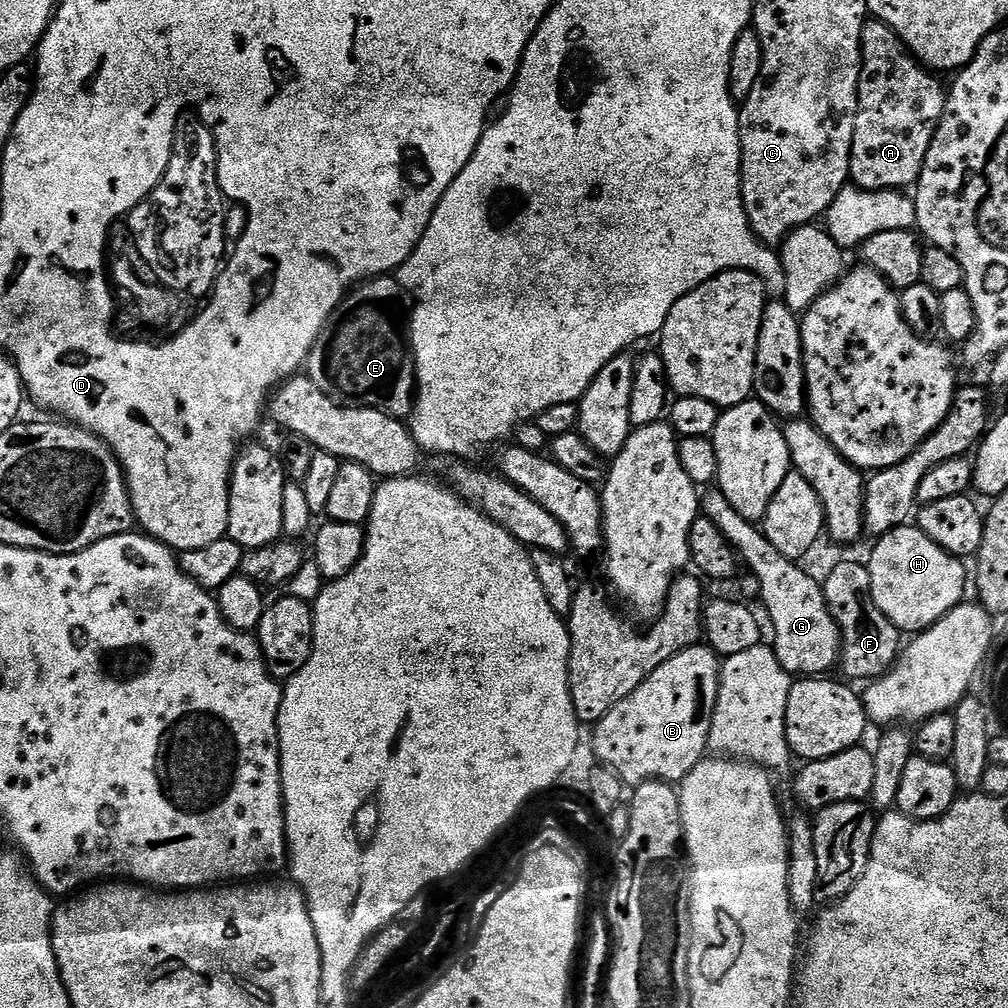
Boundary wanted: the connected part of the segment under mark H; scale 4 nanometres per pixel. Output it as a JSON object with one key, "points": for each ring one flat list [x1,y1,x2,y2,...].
{"points":[[901,526,892,529,875,541,876,549,872,557,866,560,870,570,870,590,878,610,890,618,890,622,904,634,919,634,932,628,950,610,965,603,964,591,970,588,970,572,964,569,965,561,958,556,950,555,942,546,938,546,916,526]]}

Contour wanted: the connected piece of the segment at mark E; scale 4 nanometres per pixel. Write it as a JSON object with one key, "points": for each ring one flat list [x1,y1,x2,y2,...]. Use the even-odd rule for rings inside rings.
{"points":[[385,274,375,277,351,289,348,295,344,297,344,303,328,317,327,324,325,324,324,329,318,334,318,338,312,347,312,352,308,356,306,375,312,379,314,386,318,386,318,390,322,390,322,394,326,394,338,404,358,408,377,408,379,412,385,412,397,418,407,417,410,412,410,393,416,386,416,370,412,362,410,333,408,331,409,316,410,308,406,303,406,293,404,289,401,288,399,279,393,278,391,275]]}

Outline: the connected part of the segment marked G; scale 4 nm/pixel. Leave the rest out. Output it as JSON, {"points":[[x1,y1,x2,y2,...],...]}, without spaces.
{"points":[[719,490,708,491,705,491,702,496,702,514,710,522,714,522,714,526,718,526,724,539,738,553,739,559,743,563,744,560,748,563,747,571,758,578,760,600,765,610,768,611,769,622,772,623,770,644,780,665,790,674,795,674,800,678,820,678,831,673,828,671,837,667,840,658,840,631,828,609,821,581,815,580,806,569,800,568,804,566,797,561,787,560,782,554,778,554,778,550,774,550,774,546,770,546,770,542,764,537,763,531,753,521,742,518,742,514,738,514,738,510,730,506,730,502]]}

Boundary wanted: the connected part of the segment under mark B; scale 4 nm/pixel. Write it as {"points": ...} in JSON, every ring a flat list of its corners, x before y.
{"points":[[703,643,674,654,670,662,662,662,630,698,622,698,591,729,597,761,628,786,648,780,684,781,709,751,708,735,720,689,721,663,721,657]]}

